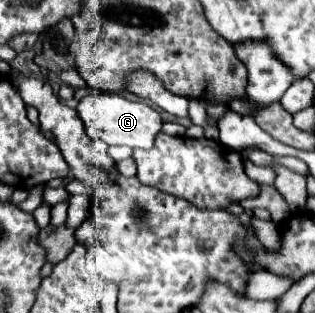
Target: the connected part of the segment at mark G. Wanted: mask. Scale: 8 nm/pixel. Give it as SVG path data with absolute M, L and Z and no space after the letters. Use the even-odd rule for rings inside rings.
M95 93L81 99L77 105L79 117L85 123L85 131L91 139L105 141L107 145L129 145L133 149L151 149L155 137L163 129L163 119L159 111L141 101L129 101L115 93Z

